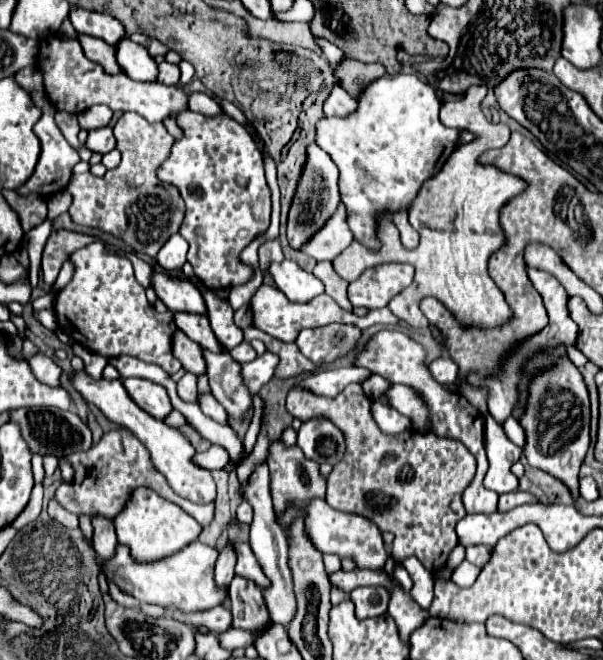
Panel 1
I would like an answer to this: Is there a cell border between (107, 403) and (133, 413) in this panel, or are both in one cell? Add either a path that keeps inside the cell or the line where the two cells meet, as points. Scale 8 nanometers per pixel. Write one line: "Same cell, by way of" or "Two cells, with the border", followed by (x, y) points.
Same cell, by way of (122, 404)

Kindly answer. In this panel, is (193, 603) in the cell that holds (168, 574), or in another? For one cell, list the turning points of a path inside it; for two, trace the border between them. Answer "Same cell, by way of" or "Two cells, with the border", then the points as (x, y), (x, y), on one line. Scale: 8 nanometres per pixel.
Same cell, by way of (182, 589)

